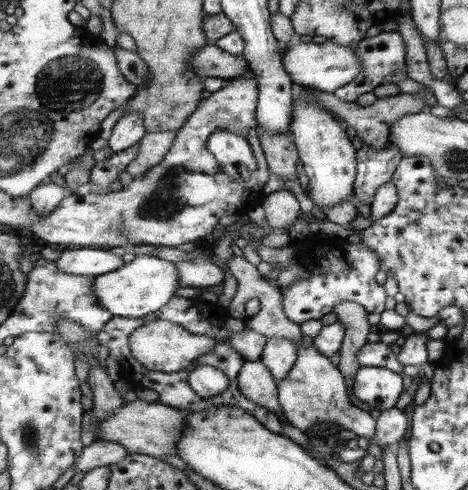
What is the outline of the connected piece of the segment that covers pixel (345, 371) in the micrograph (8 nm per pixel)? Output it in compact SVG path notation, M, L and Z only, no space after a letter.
M343 300L335 306L334 312L345 326L345 337L340 347L340 362L338 368L345 377L354 376L361 367L359 353L368 343L366 336L372 331L368 322L369 312L357 302Z

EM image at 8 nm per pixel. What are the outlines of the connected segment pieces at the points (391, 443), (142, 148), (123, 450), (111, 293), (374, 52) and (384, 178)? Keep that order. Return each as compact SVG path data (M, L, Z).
M394 407L383 410L379 412L378 418L375 417L375 435L370 442L380 446L387 444L393 451L400 438L406 436L408 426L408 418L402 409Z
M156 132L144 135L142 140L138 142L136 159L128 164L125 171L136 178L142 176L150 168L157 166L172 147L176 134L177 132Z
M95 440L91 445L81 452L77 463L73 464L75 474L84 471L85 474L92 469L101 466L110 466L124 460L129 450L123 445L114 441Z
M137 260L123 264L117 271L95 276L93 291L98 304L108 309L113 316L142 318L165 307L173 300L174 292L181 287L181 276L174 262Z
M382 30L376 36L363 38L361 43L356 46L355 51L363 64L363 70L359 72L353 82L345 84L333 92L342 100L355 102L357 97L372 92L376 86L393 83L398 75L403 77L407 74L405 39L397 30L389 32Z
M390 143L382 150L363 144L358 148L357 158L358 176L354 180L354 193L358 201L371 206L378 188L393 180L404 154Z

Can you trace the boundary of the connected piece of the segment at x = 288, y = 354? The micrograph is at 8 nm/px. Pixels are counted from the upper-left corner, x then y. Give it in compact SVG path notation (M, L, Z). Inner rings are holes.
M268 338L261 356L261 363L272 373L278 383L294 366L297 356L296 345L287 338Z

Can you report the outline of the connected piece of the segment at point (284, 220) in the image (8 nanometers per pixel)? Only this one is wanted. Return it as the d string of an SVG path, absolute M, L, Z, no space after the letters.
M278 190L265 195L261 206L265 210L269 228L272 229L290 228L301 213L300 202L291 190Z

